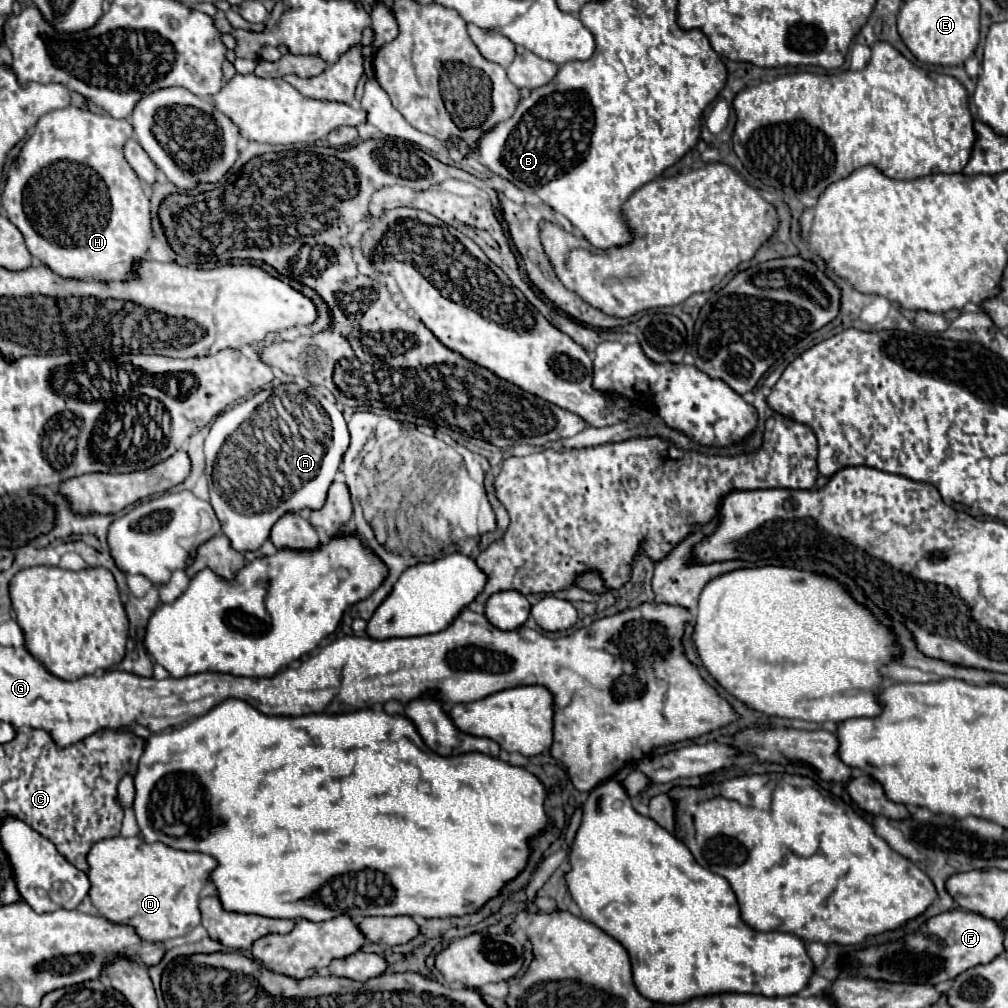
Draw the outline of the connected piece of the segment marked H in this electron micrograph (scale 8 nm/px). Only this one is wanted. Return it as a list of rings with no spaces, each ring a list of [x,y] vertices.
[[[68,105],[38,119],[18,159],[10,167],[2,193],[6,217],[24,235],[30,255],[38,263],[50,267],[56,275],[62,275],[62,279],[102,283],[134,279],[134,261],[144,259],[144,253],[152,245],[150,199],[144,193],[138,175],[122,155],[122,147],[132,137],[134,127],[130,121]]]

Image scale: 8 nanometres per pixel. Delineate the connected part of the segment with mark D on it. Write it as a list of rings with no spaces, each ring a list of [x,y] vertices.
[[[112,837],[98,841],[88,853],[88,879],[92,883],[90,899],[94,907],[108,921],[128,923],[136,929],[138,937],[144,941],[168,941],[180,935],[188,935],[194,927],[200,925],[200,909],[198,909],[198,893],[210,879],[210,873],[216,867],[216,859],[204,853],[188,853],[172,849],[164,843],[146,843],[142,837]]]

